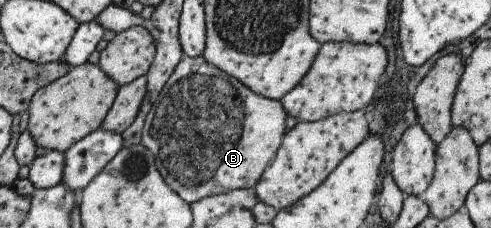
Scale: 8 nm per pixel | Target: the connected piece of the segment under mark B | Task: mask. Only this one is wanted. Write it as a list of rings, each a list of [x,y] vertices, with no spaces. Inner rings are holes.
[[[183,55],[174,73],[167,79],[163,90],[150,106],[141,133],[141,143],[155,155],[155,162],[162,179],[186,203],[191,204],[211,195],[254,188],[281,146],[282,138],[288,130],[287,116],[288,113],[281,101],[258,95],[239,79],[209,64],[203,56]]]

